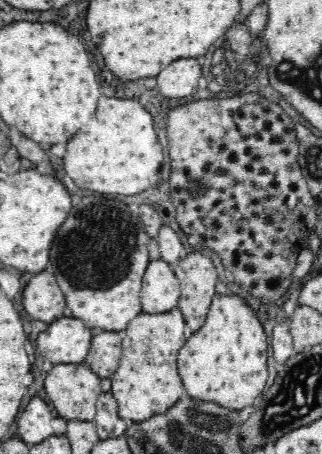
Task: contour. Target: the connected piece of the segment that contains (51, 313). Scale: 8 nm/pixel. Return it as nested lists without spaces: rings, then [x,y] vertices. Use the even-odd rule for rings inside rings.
[[[39,273],[23,289],[23,307],[37,321],[53,323],[63,317],[65,297],[51,273]]]

